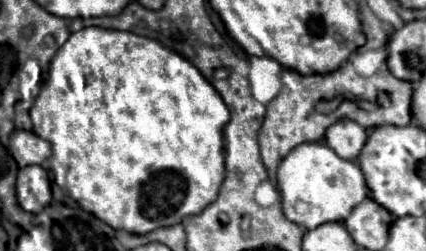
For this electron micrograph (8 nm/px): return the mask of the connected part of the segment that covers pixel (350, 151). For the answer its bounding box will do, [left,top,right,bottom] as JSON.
[325,119,367,161]

